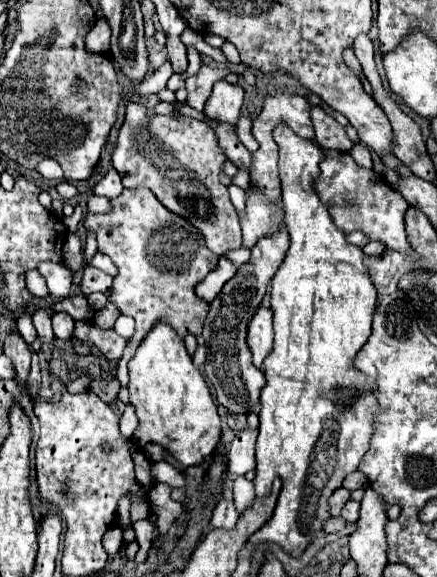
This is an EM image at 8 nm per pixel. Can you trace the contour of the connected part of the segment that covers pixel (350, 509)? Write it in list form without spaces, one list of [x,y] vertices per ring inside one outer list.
[[[347,501],[345,507],[341,509],[341,517],[347,521],[347,523],[353,523],[359,519],[359,503],[357,501]]]

